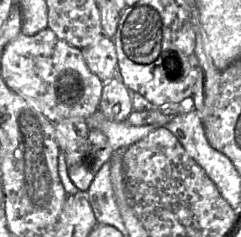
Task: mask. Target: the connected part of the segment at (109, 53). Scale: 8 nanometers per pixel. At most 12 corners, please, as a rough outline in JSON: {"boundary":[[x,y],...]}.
{"boundary":[[103,35],[81,50],[103,83],[117,75],[117,54]]}

